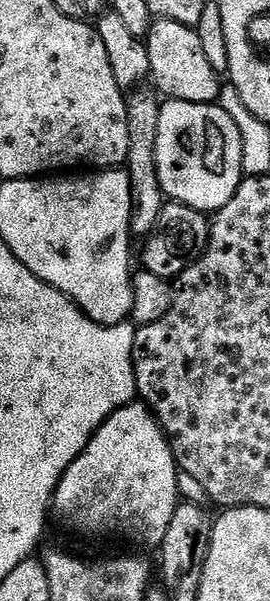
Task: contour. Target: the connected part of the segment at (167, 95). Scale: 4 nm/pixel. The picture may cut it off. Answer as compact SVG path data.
M157 19L143 40L147 47L151 85L162 98L200 105L214 104L220 98L222 78L207 60L194 26Z

